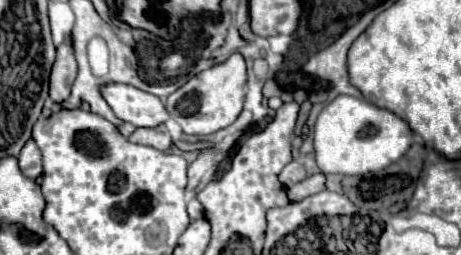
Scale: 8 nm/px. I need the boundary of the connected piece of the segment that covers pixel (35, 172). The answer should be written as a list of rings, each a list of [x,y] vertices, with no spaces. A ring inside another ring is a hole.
[[[35,140],[27,142],[27,146],[21,150],[19,168],[31,180],[37,180],[43,174],[43,156],[41,156],[41,150],[35,144]]]

